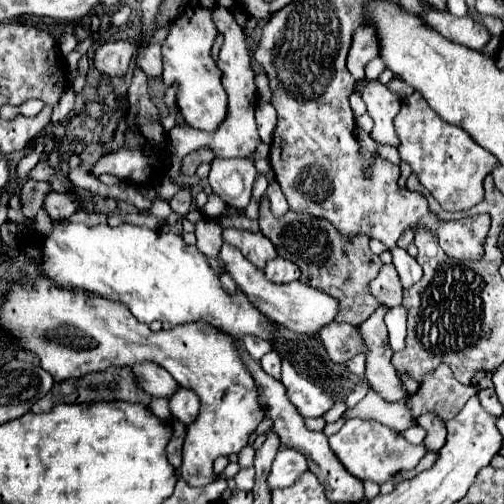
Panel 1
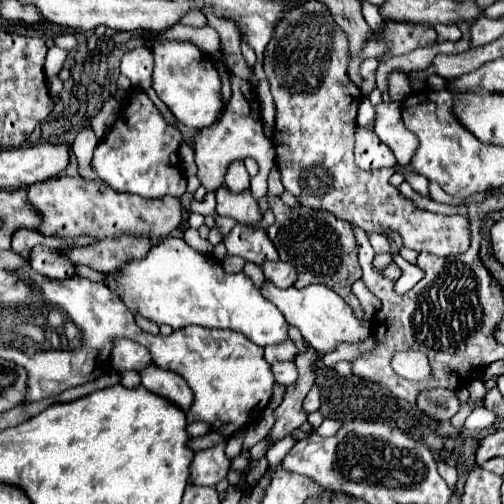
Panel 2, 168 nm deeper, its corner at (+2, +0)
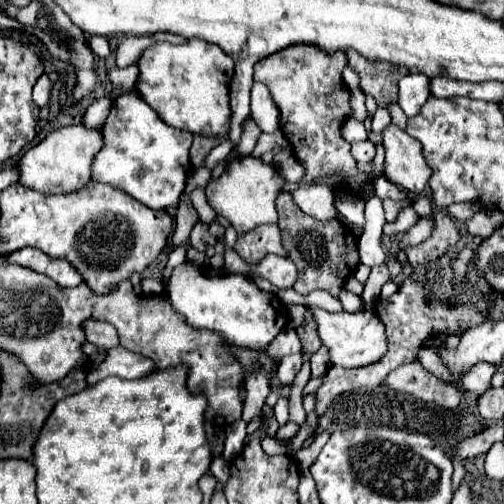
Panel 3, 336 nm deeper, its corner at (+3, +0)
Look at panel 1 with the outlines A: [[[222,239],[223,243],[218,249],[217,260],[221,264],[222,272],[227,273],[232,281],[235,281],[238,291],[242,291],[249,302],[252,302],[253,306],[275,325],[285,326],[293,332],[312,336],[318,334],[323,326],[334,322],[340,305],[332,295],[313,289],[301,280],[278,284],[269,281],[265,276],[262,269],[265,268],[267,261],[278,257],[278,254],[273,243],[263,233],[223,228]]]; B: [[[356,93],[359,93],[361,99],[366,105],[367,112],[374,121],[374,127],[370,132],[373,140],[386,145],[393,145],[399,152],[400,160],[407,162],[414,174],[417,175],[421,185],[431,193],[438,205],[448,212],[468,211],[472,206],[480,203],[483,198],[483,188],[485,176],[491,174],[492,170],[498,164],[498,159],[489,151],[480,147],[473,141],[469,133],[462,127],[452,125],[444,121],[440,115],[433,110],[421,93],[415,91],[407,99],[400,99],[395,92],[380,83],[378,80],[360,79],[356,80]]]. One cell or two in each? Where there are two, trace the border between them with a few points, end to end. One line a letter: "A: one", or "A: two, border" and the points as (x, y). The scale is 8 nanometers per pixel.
A: two, border (223, 242), (232, 244), (248, 260), (261, 269)
B: two, border (402, 100), (400, 108), (392, 120), (399, 142), (397, 147)

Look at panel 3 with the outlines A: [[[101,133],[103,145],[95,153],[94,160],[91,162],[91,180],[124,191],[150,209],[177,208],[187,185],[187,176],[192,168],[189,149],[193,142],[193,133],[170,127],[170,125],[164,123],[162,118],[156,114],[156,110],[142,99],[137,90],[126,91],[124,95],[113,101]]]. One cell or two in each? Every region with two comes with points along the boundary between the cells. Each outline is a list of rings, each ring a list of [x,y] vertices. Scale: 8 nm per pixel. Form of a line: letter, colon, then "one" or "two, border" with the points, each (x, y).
A: one

